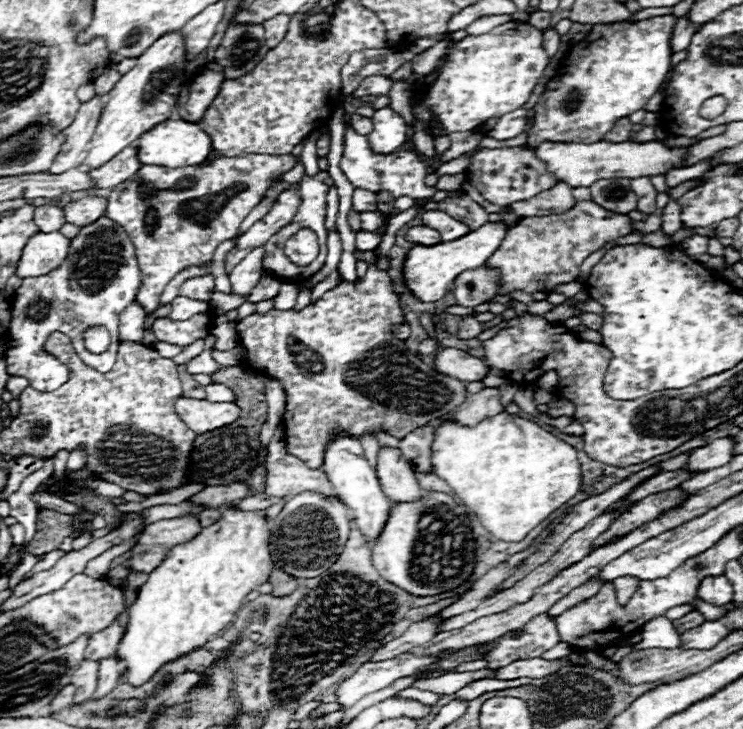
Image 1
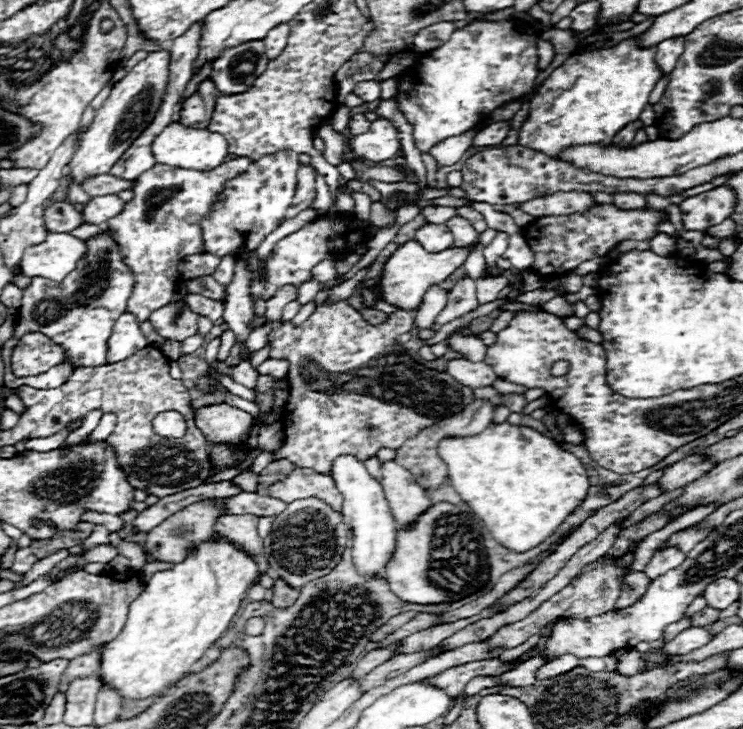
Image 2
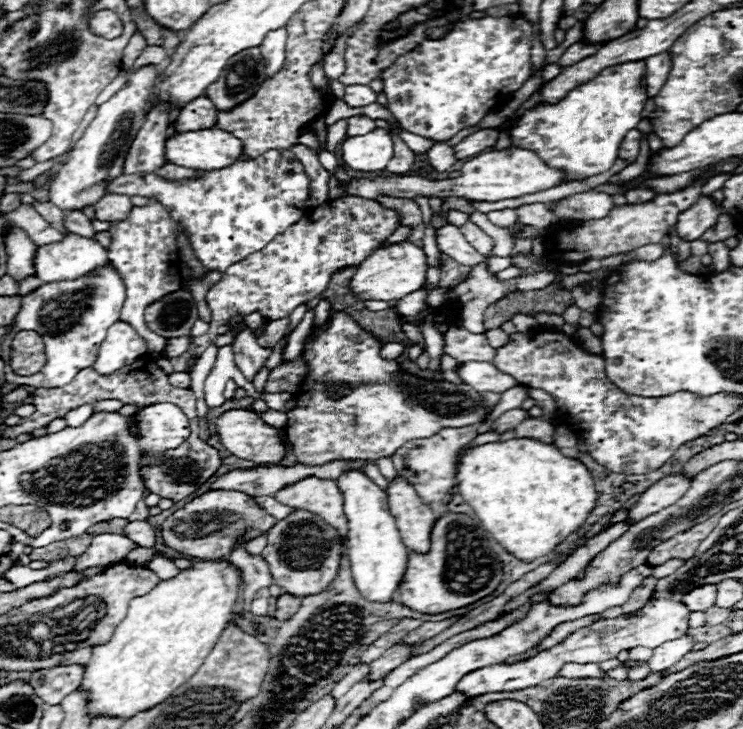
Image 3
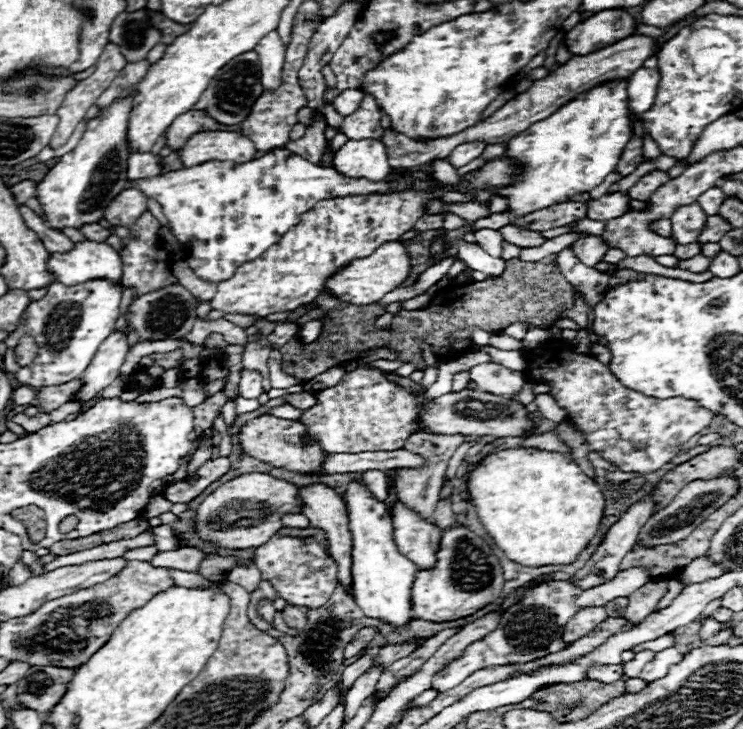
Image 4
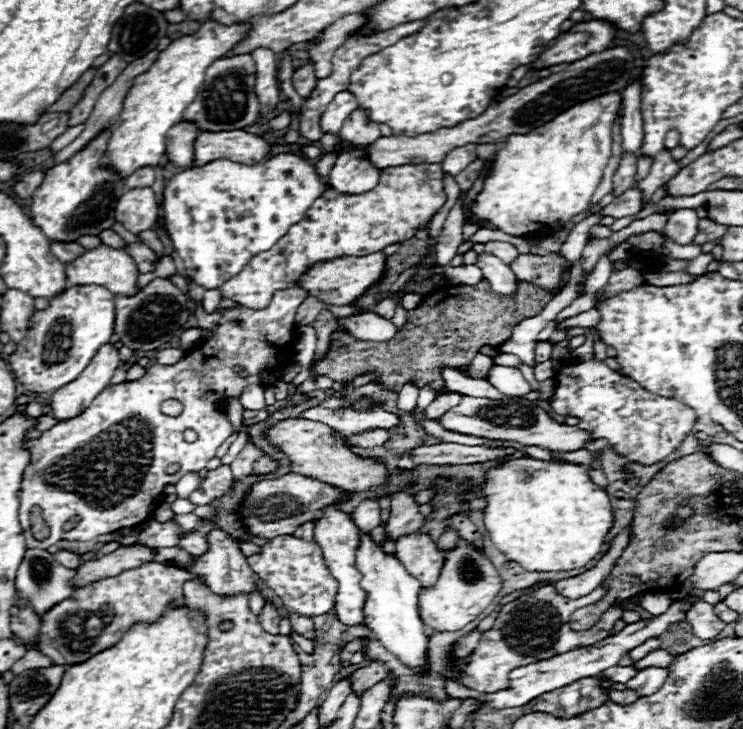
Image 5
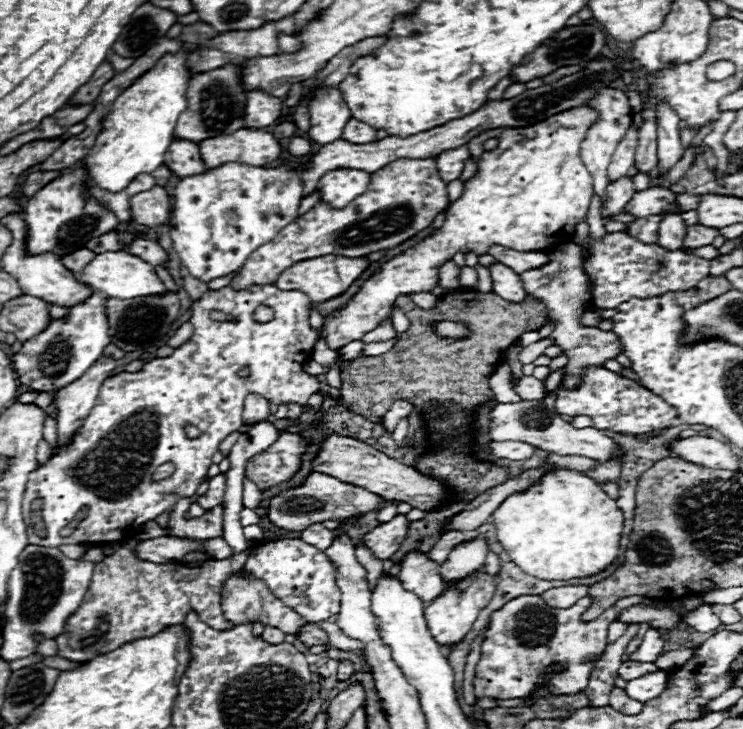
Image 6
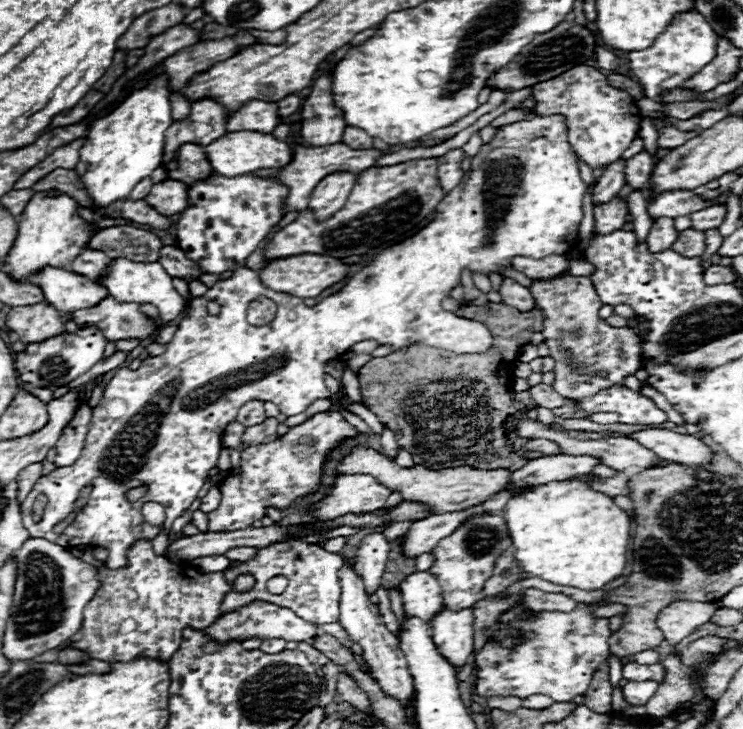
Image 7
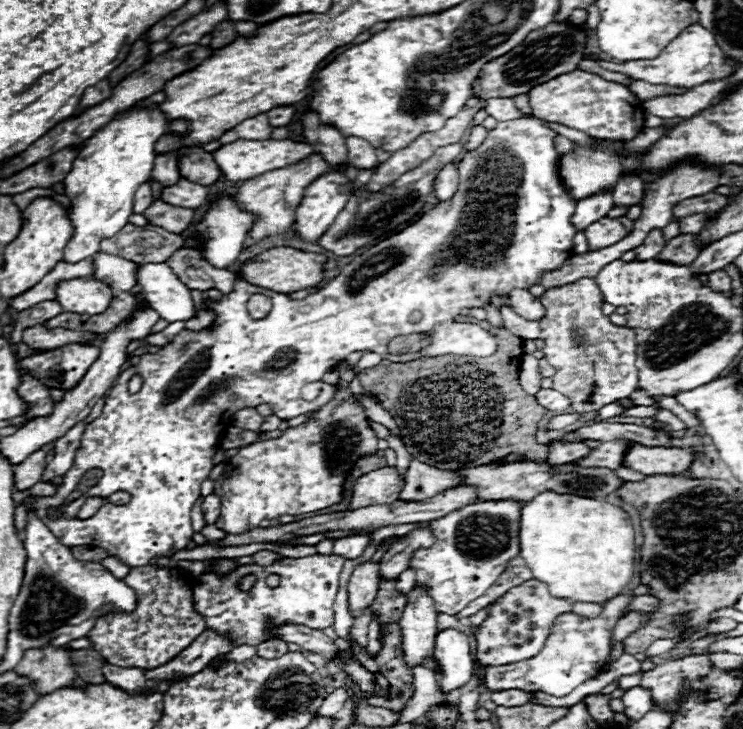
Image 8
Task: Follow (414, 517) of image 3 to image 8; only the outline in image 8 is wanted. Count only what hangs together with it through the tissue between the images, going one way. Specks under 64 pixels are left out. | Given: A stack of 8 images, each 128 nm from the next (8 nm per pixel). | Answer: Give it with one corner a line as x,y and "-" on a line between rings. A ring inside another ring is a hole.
412,588
404,616
400,620
402,650
408,666
416,666
424,656
432,656
436,638
436,614
434,600
428,596
428,592

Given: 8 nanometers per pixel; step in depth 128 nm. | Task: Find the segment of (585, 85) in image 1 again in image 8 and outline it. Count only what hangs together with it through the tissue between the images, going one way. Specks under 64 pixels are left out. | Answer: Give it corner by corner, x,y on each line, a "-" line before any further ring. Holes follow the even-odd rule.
516,118
516,120
508,120
508,122
498,122
498,126
494,130
488,132
486,140
482,142
480,148
468,152
462,156
462,160
458,162
458,176
460,176
460,184
458,184
458,190
456,194
448,200
448,202
440,202
436,204
436,208
432,208
430,212
426,212
418,222
410,224
408,228
404,228
400,234
394,234
382,242
378,242
376,246
368,248
364,254
360,256
354,256
354,260
340,272
340,276
332,278
328,284
324,284
318,292
310,294
308,298
304,300
292,300
288,298
286,294
278,294
278,292
272,292
272,290
264,290
264,288
258,288
258,286
252,286
250,282
242,280
240,276
234,278
234,290
230,294
224,294
222,300
214,302
214,300
208,300
208,310
212,310
216,314
214,318
214,330
206,328
206,330
200,330
200,332
192,332
192,330
182,330
180,334
176,334
176,338
162,346
160,352
156,354
144,354
140,356
140,364
138,366
130,366
126,368
124,372
118,374
118,380
114,382
114,386
110,388
110,394
106,394
106,402
104,402
104,410
102,414
90,422
86,426
86,432
82,434
82,446
80,450
76,452
76,458
74,458
74,466
70,468
70,472
66,472
66,476
62,476
62,484
56,486
56,494
54,496
36,496
36,504
34,504
34,512
36,516
50,528
50,532
64,544
64,546
98,546
98,548
104,548
108,556
112,558
118,558
122,564
134,568
134,566
144,566
150,562
150,558
154,556
164,556
172,546
176,546
176,550
184,550
188,546
188,540
192,538
194,530
190,526
190,510
194,506
194,502
198,500
200,496
200,484
202,480
210,474
210,470
214,468
214,454
216,454
216,446
218,446
218,424
228,424
228,418
232,418
232,414
236,410
242,410
246,406
258,406
258,404
270,404
274,408
274,414
280,416
282,420
290,420
290,418
296,418
300,414
306,414
310,410
316,410
324,404
328,404
332,398
334,398
334,392
336,392
336,386
330,386
330,384
324,384
322,382
322,376
326,372
330,372
330,368
334,368
338,362
342,362
350,352
356,352
356,350
368,350
368,352
378,352
384,360
398,360
398,362
408,362
408,360
416,360
418,356
442,356
442,354
456,354
456,356
490,356
496,352
496,340
494,336
476,326
476,324
456,324
454,318
456,318
456,310
464,308
468,304
468,298
466,296
454,296
454,294
470,294
470,304
474,304
474,308
480,308
484,306
486,302
490,302
490,294
498,294
498,296
508,296
508,292
512,288
530,288
532,284
540,282
540,272
542,270
552,270
552,268
558,268
566,258
570,258
572,254
572,238
576,234
576,228
574,224
570,224
570,216
574,214
574,208
576,208
576,200
570,196
570,192
564,188
562,180
560,180
560,170
558,170
558,164
560,164
560,154
556,152
554,148
554,138
558,134
554,130
550,130
542,120
538,118
-
458,246
464,246
464,252
458,250
-
252,294
266,294
272,298
272,312
262,318
262,320
254,320
250,318
248,310
246,310
246,302
-
462,298
462,300
460,300
-
454,300
460,300
460,304
456,304
-
410,332
430,332
430,344
426,348
422,348
418,354
406,354
406,356
394,356
388,352
388,342
394,338
394,336
400,336
400,334
410,334
-
440,346
440,348
438,348
-
134,374
140,374
142,376
142,390
138,394
130,394
128,392
128,380
134,376
-
312,382
322,382
320,386
320,394
318,398
314,398
312,402
306,402
302,398
302,388
306,384
312,384
-
92,468
100,468
102,470
102,478
98,480
96,486
92,486
88,490
86,496
74,500
62,518
58,520
50,520
46,516
46,510
52,508
52,506
60,506
66,496
76,488
76,484
80,482
80,478
92,470
-
118,490
124,490
124,492
130,492
132,498
128,504
124,506
116,506
116,504
110,504
110,502
104,502
102,508
82,520
78,518
78,512
82,508
82,504
86,502
86,498
90,496
100,496
100,498
108,498
110,494
118,492

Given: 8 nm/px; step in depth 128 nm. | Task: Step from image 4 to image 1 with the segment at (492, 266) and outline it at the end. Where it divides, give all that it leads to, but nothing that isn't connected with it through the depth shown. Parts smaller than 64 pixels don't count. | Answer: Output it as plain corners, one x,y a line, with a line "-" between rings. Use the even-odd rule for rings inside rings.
412,226
406,232
406,240
412,244
422,244
422,246
434,246
440,242
438,232
434,232
432,228
424,228
424,226

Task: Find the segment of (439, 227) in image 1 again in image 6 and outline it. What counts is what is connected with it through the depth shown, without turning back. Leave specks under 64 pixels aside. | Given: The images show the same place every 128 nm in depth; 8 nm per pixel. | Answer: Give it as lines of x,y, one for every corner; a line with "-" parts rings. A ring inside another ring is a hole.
494,246
490,248
490,254
510,266
516,274
522,274
526,270
532,270
532,268
538,268
542,264
548,262
548,256
544,252
518,252
518,250
510,250
510,248
502,248
502,246

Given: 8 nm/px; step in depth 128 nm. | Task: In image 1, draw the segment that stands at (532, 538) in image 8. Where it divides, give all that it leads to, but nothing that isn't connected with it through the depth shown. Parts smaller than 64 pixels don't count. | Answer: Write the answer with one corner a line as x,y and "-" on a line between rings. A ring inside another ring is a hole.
508,412
488,416
474,428
450,420
434,424
434,444
430,460
434,474
442,478
458,494
458,498
476,514
476,518
488,532
492,532
496,538
504,542
522,540
554,510
558,510
564,502
576,496
582,486
582,472
576,448
546,432
536,422
524,420

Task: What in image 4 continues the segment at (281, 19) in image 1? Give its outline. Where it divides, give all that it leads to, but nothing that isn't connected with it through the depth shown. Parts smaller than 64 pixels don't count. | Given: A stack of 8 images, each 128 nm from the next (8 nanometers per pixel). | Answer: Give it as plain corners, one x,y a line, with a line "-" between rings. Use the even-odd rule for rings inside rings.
268,32
254,48
260,56
260,82
264,90
276,90
280,86
280,72
284,66
286,44
280,40
278,32

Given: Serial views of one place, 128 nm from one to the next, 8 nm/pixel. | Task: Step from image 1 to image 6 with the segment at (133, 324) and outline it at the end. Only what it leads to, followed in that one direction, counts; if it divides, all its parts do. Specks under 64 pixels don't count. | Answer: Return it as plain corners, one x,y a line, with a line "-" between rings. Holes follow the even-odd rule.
110,356
98,358
98,364
94,368
88,368
80,380
74,380
74,384
68,384
66,388
60,388
54,396
56,406
56,422
58,422
58,440
68,442
72,432
76,432
90,410
94,408
94,400
98,396
100,386
104,384
110,374
114,374
116,360

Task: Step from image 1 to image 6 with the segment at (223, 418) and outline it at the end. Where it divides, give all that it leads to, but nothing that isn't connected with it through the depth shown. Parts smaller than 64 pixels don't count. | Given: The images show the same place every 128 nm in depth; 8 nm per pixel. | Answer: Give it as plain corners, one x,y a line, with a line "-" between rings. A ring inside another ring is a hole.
330,434
328,438
322,440
320,450
312,460
312,470
334,476
342,482
358,484
360,488
366,488
386,500
408,502
412,508
420,508
424,512
434,510
446,496
446,488
442,486
442,482
420,474
416,468
398,464
394,458
382,454
380,450
376,450
360,440
340,436
340,434

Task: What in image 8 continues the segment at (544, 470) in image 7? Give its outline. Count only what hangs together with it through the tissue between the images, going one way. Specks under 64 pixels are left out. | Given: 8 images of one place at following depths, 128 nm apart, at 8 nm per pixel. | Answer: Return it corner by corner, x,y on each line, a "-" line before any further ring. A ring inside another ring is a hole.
616,440
616,442
604,442
598,448
590,450
590,456
584,456
582,460
574,460
574,464
582,468
620,468
622,466
622,456
626,450
626,440

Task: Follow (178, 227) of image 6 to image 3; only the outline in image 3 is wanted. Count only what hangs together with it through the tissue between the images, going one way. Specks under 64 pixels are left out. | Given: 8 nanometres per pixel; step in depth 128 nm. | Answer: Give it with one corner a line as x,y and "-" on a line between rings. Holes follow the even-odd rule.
514,146
504,150
490,150
480,152
478,156
470,158
462,166
462,176
454,180
426,180
420,176
400,176
400,178
374,178
374,180
358,180
354,178
350,186
346,186
350,196
360,198
378,198
378,196
396,196
396,198
414,198
416,194
422,196
460,196
470,200
508,200
518,198
524,194
534,194
540,190
556,188
560,184
566,184
566,172
546,166
534,152
530,150
518,150
-
270,150
254,160
238,160
230,164
230,168
222,170
210,170
204,172
204,178
200,180
182,180
182,182
166,182
164,178
154,173
122,174
118,180
110,180
108,194
126,194
126,196
152,196
160,200
170,216
176,222
182,222
188,232
188,240
194,248
196,258
204,264
204,268
210,270
226,270
234,262
244,260
248,254
262,250
270,240
274,240
276,234
282,234
288,226
296,224
306,208
304,200
308,198
308,178
298,162
298,158
290,150

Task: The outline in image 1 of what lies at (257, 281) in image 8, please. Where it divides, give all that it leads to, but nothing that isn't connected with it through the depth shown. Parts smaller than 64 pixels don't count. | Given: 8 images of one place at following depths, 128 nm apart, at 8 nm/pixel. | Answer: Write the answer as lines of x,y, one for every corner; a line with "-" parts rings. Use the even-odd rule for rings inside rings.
486,222
482,228
470,232
470,236
462,236
462,240
454,240
454,244
434,244
434,248
422,248
414,244
404,262
404,280
406,286
424,302
438,302
448,294
452,282
464,272
480,268
492,254
498,250
502,240
508,234
508,224
500,222

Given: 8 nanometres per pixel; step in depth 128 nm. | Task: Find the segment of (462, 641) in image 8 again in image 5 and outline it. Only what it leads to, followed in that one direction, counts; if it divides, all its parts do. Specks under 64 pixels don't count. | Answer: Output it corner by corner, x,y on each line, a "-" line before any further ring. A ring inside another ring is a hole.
460,542
454,550
446,554
446,562
442,566
440,578
434,586
422,588
418,594
418,608
420,618
428,628
434,630
460,630
478,614
484,612
484,608
498,596
502,588
502,578
498,576
498,570
492,566
490,558
482,554
478,548

